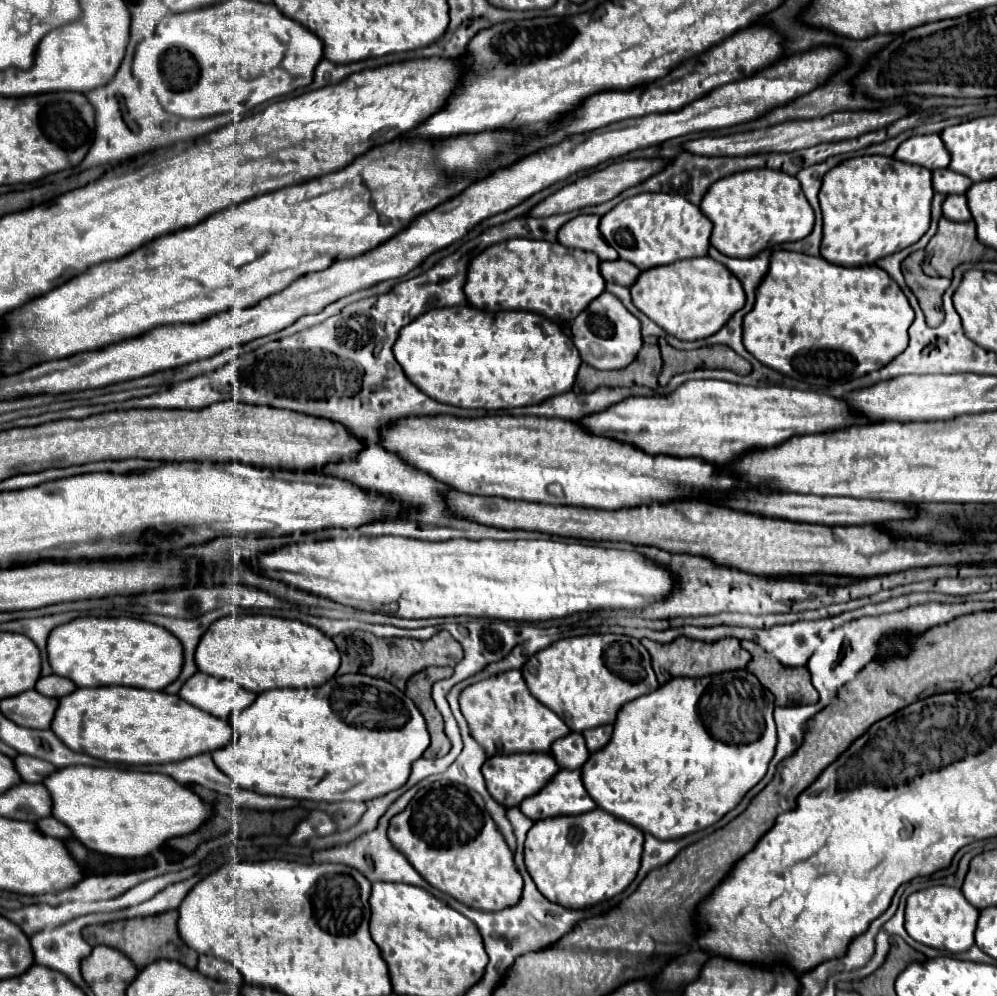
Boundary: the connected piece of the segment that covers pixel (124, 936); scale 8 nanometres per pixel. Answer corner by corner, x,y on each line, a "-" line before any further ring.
166,911
160,915
152,915
152,917
140,917
140,919
126,919
126,921
114,921
114,923
106,923
106,925
90,925
82,929
82,937
90,947
96,945
108,945
114,947
118,951
122,951
134,965
138,971
142,971
144,967
148,967
150,963
158,961
158,959
172,959
182,963
188,969
196,969
196,959
198,955
184,947
178,931
176,931
176,921
178,921
178,911

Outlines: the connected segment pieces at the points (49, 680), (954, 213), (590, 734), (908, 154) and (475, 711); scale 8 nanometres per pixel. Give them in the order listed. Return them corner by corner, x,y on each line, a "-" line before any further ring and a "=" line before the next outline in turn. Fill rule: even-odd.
48,675
48,677
40,677
38,683
36,683
36,691
46,695
46,697
54,697
54,699
60,699
60,697
66,697
70,695
72,691
76,691
76,685
66,679
66,677
60,677
60,675
=
948,195
942,205
944,217
950,221
970,221
970,209
966,205
966,195
=
602,725
602,727
596,727
596,729
588,729
582,733
584,739
586,739
586,747
588,751
600,751
608,741
610,741
610,735
612,735
612,725
=
920,135
906,139
894,153
894,159
922,167
948,167
950,153
940,135
=
512,669
470,685
460,695
460,709
472,737
488,757
510,753
548,753
552,743
570,733
564,721
528,691
522,673

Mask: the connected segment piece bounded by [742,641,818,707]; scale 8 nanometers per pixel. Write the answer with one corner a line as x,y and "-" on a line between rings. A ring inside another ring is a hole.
742,641
742,647
752,655
746,669
754,673
758,681
774,695
776,707
808,705
818,701
818,691
812,687
806,667
784,667
754,641

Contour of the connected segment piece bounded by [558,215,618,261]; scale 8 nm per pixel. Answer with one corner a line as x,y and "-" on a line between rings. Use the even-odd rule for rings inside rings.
578,215
570,219
560,231
558,231
558,243
572,249
592,251
602,261
614,261
618,253
604,241
600,229
598,229
600,217
598,215

